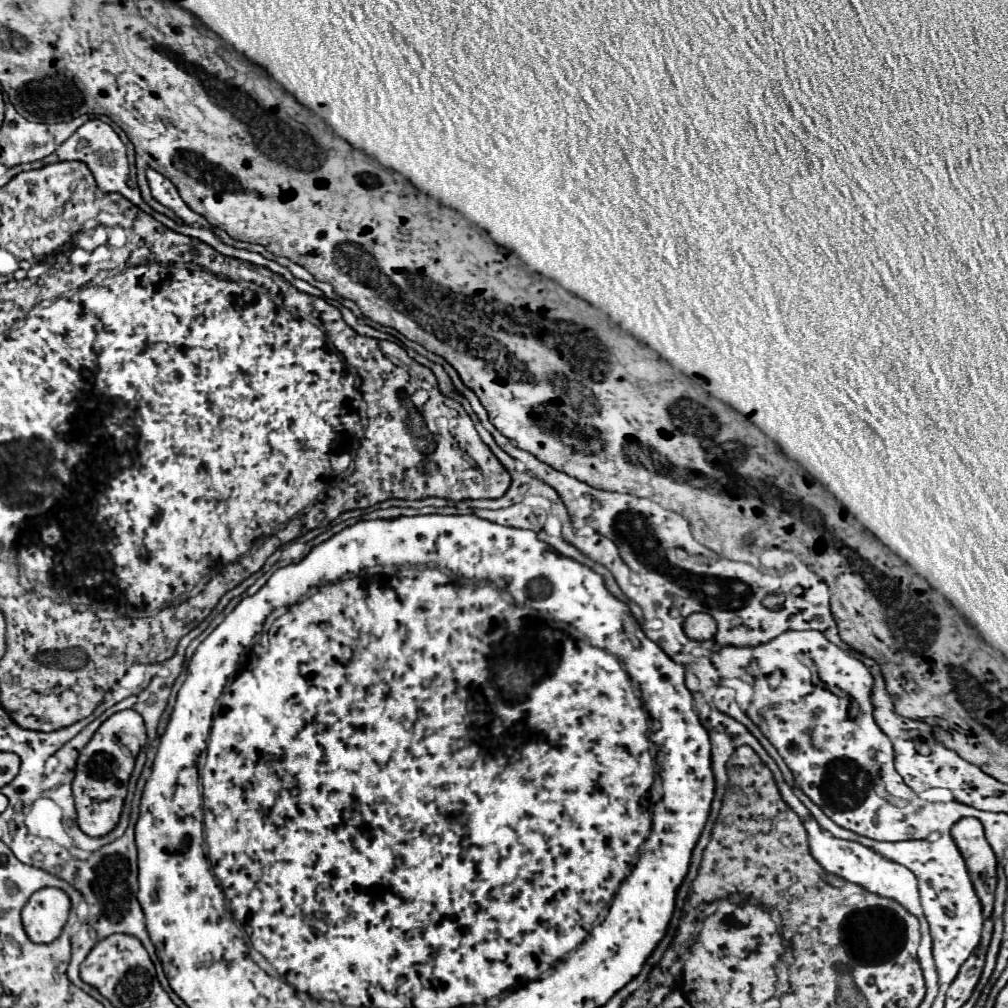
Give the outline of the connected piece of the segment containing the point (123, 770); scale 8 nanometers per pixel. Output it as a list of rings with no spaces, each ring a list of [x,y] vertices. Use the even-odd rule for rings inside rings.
[[[121,710],[111,714],[93,734],[89,744],[81,750],[75,768],[73,796],[77,806],[77,824],[89,836],[105,836],[111,832],[121,816],[121,808],[127,796],[127,782],[135,766],[135,758],[141,744],[147,742],[145,724],[133,710]]]

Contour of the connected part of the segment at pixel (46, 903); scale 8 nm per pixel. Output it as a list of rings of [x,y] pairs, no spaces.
[[[61,888],[37,890],[21,910],[21,920],[27,936],[39,944],[53,942],[67,922],[69,908],[69,896]]]

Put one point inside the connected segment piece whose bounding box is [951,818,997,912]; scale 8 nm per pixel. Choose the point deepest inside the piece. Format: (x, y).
(968, 834)

